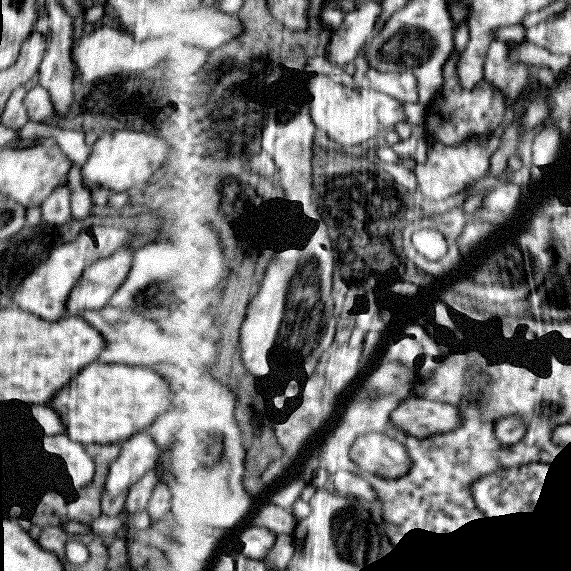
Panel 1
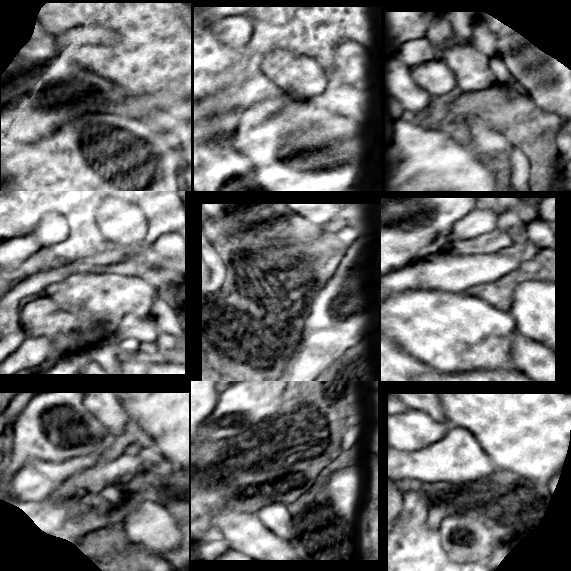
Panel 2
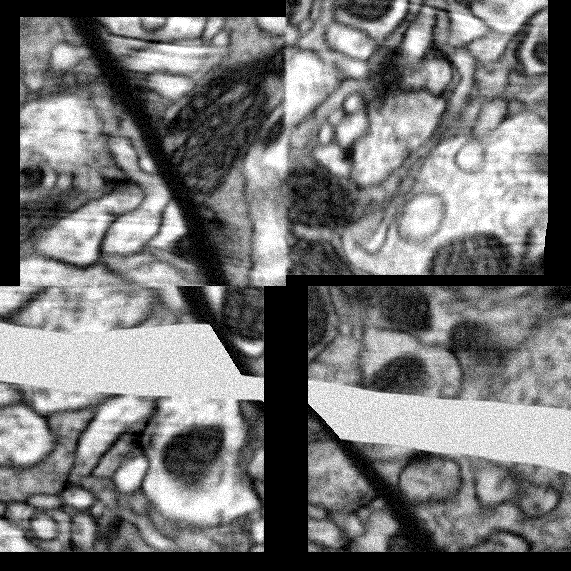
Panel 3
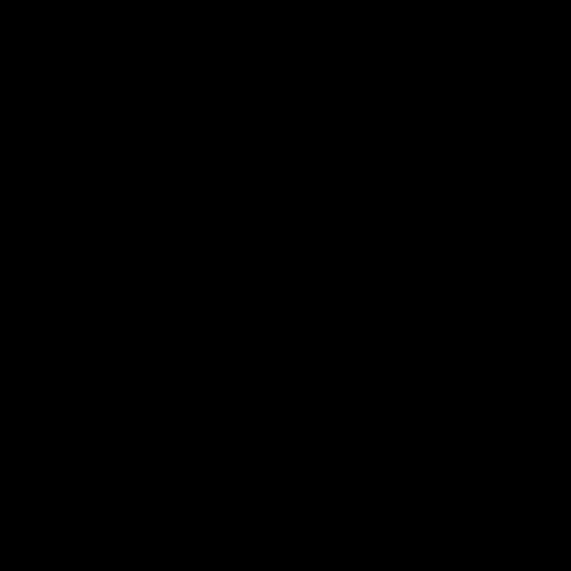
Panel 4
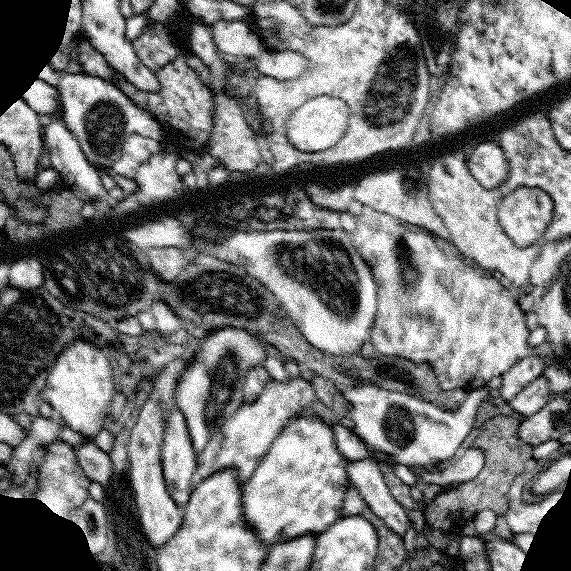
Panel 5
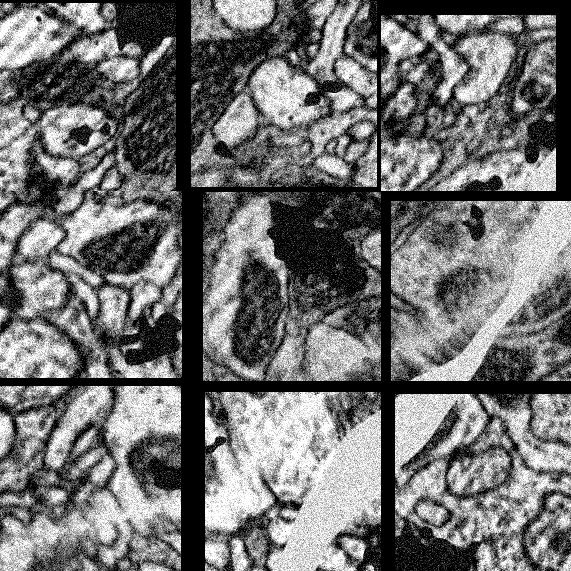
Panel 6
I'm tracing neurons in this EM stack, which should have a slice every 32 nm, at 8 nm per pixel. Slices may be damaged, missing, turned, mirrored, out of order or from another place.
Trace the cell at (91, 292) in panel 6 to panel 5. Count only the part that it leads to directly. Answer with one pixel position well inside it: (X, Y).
(399, 429)

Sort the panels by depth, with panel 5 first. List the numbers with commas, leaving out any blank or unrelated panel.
5, 1, 2, 3, 6

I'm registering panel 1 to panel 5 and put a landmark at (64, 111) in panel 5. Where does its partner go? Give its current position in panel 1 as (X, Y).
(399, 6)

